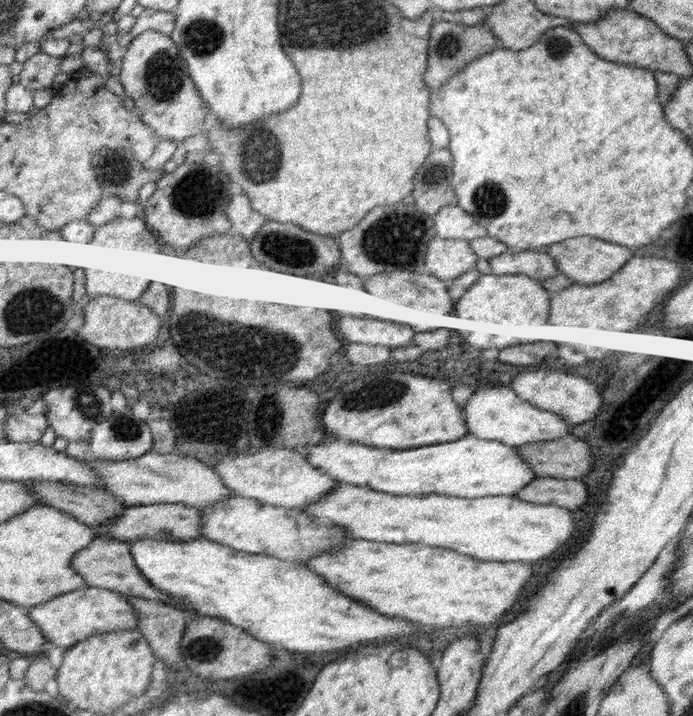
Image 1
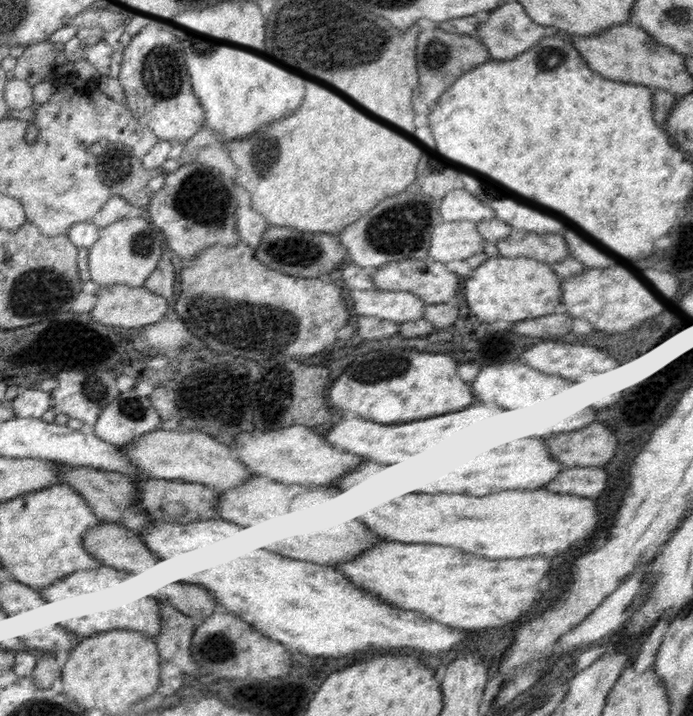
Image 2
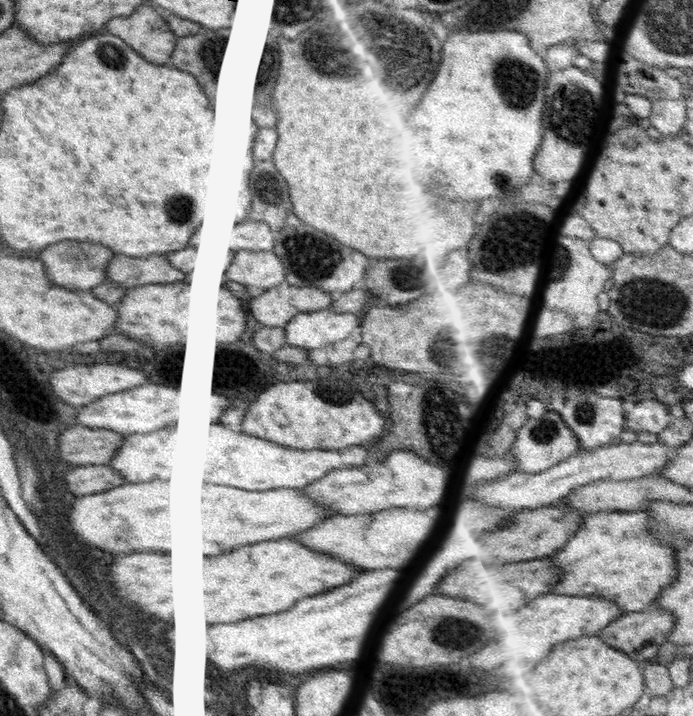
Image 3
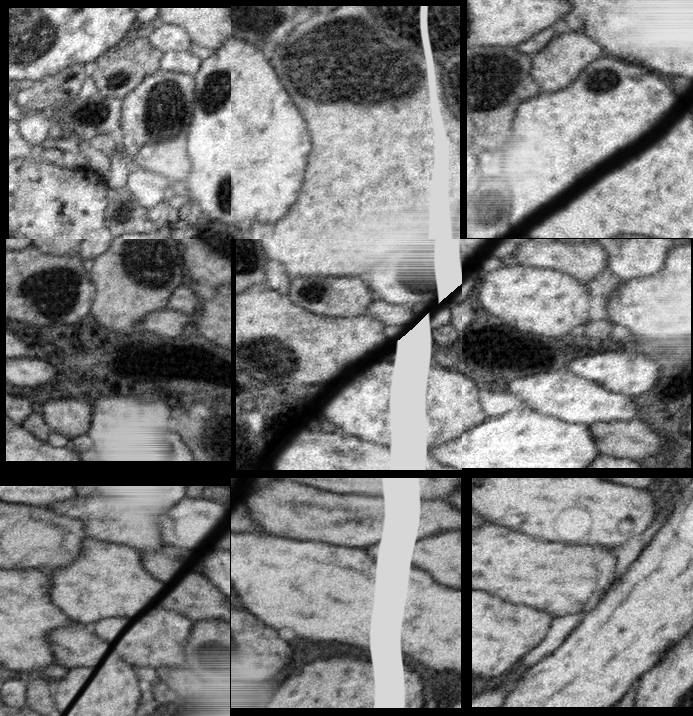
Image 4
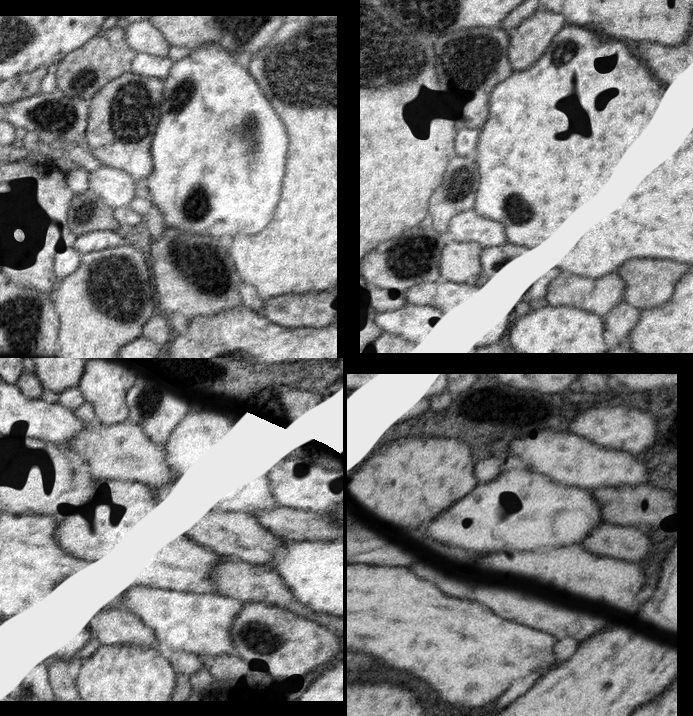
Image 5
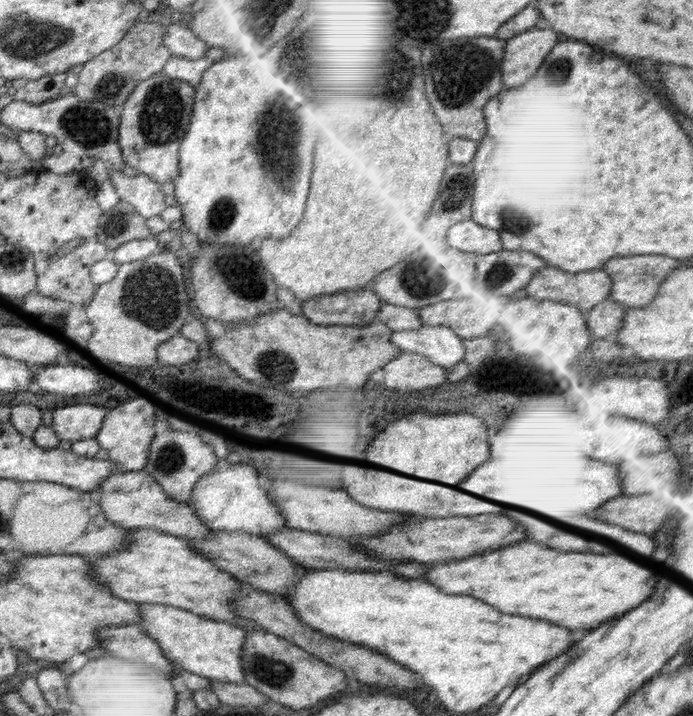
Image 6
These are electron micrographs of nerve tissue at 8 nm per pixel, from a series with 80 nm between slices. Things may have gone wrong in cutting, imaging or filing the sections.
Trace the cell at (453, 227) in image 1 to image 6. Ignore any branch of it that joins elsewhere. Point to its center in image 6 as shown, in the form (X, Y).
(469, 236)

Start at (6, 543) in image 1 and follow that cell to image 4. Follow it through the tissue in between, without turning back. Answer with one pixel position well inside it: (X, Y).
(107, 581)

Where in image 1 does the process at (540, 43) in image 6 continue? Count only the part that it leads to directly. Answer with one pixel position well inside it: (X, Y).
(518, 23)

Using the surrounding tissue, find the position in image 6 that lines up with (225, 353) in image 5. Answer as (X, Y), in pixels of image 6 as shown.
(259, 352)

